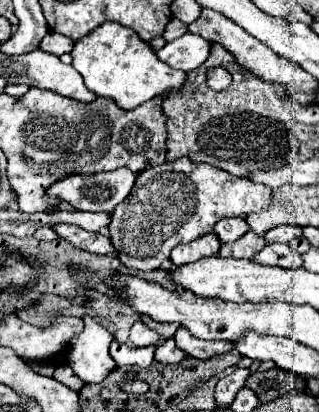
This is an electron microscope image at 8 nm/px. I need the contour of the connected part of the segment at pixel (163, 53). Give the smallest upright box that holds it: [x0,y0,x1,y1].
[157,33,211,73]

